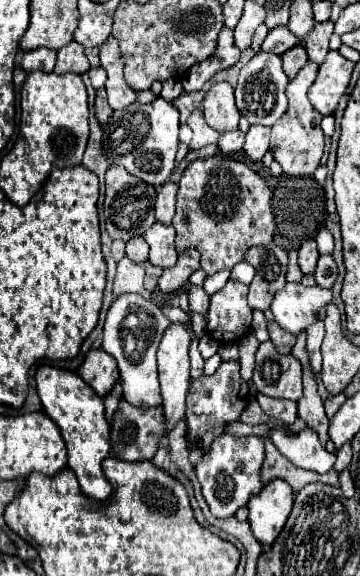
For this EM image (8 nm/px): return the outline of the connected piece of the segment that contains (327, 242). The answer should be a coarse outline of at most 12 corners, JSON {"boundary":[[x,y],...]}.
{"boundary":[[328,228],[318,232],[316,244],[320,254],[332,254],[334,238]]}

